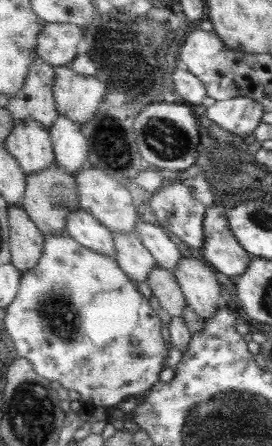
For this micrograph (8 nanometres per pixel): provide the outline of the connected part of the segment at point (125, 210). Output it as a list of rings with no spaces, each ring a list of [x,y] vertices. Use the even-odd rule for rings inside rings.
[[[90,165],[84,166],[81,172],[74,176],[78,183],[82,209],[94,214],[94,217],[97,217],[110,232],[133,231],[134,224],[137,223],[140,215],[133,205],[132,195],[116,178],[110,177],[107,173],[102,173],[96,167],[90,167]]]

